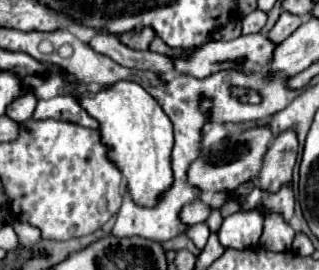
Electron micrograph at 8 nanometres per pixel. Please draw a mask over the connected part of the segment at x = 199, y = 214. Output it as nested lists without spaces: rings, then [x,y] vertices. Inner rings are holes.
[[[195,198],[193,202],[185,204],[179,212],[179,220],[187,226],[193,226],[193,224],[199,224],[199,222],[205,222],[211,214],[211,206],[207,202],[203,202],[201,198]]]

